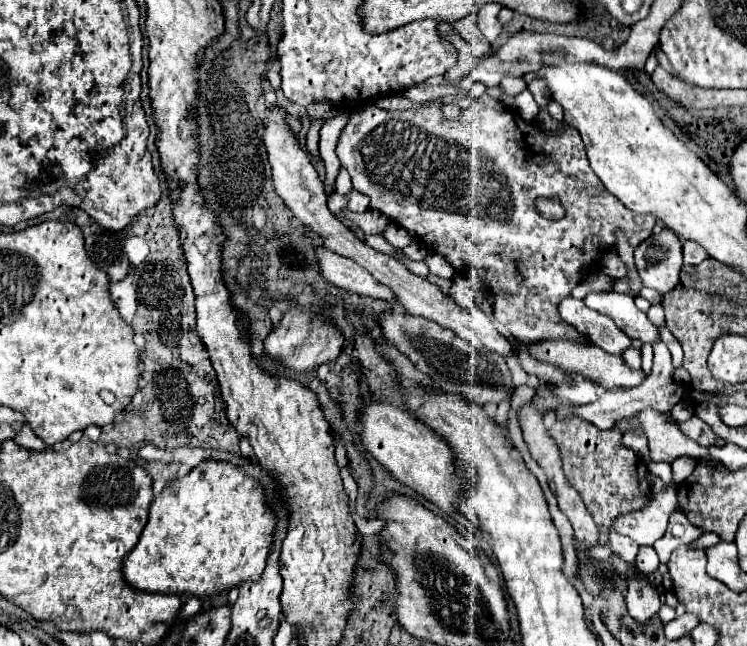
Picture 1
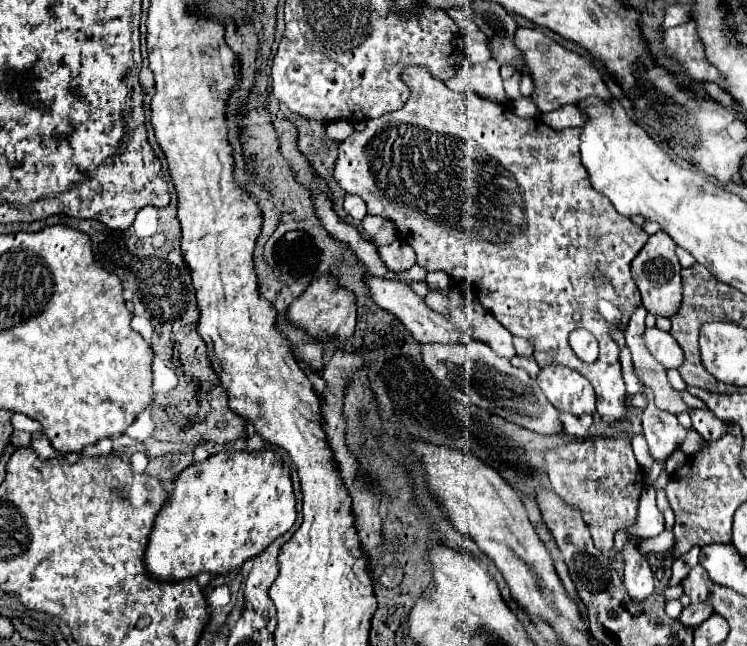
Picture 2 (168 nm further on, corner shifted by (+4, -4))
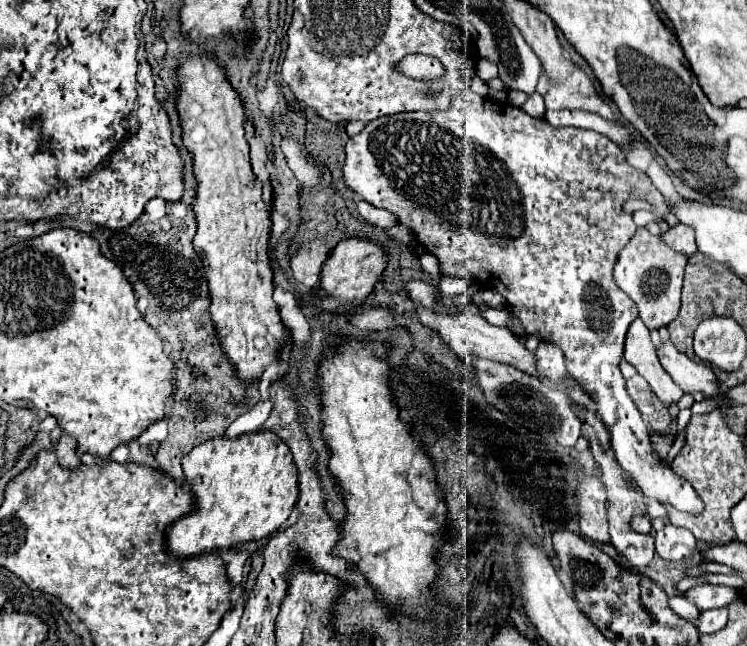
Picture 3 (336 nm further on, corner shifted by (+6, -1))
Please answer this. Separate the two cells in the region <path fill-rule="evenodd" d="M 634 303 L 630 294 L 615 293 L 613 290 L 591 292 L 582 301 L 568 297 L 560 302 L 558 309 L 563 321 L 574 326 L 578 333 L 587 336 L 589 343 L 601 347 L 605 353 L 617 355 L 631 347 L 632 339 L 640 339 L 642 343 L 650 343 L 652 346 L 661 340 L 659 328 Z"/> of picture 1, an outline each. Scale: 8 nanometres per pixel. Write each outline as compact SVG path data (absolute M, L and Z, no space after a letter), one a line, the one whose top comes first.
M614 290L591 292L584 299L584 304L590 309L610 317L629 339L640 339L642 343L654 346L661 340L660 330L634 303L630 294L615 293Z
M568 297L560 302L559 313L563 321L587 336L589 343L601 347L611 355L622 354L631 347L631 339L616 327L614 321L584 304L584 300Z

